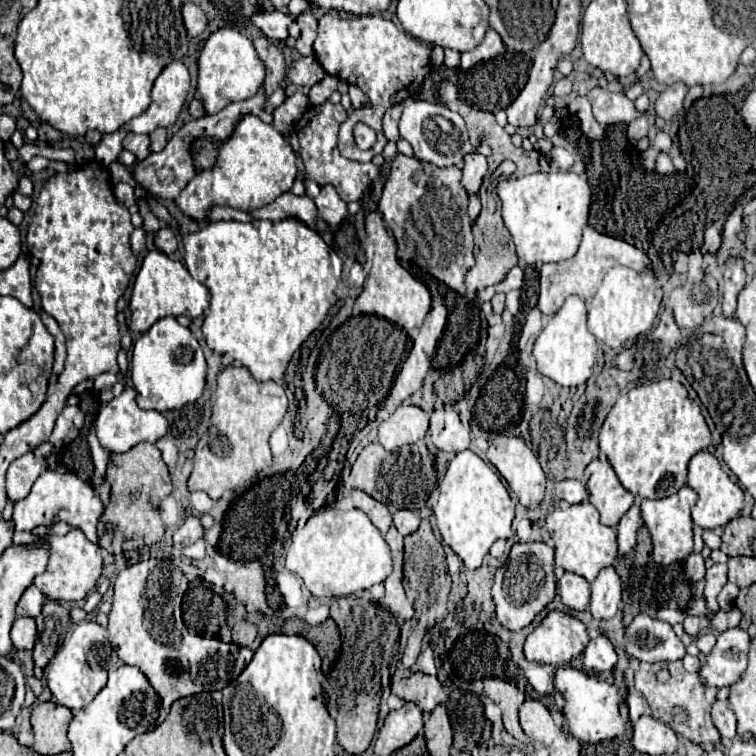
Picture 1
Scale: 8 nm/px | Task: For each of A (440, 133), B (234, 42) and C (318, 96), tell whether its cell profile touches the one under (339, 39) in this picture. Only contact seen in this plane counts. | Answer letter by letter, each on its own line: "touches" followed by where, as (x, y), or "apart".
A: touches (406, 98)
B: apart
C: touches (333, 76)

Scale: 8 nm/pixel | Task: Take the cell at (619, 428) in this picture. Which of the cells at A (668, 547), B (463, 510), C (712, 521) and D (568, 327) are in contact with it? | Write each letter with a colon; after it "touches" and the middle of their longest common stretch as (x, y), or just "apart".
A: touches (666, 496)
B: apart
C: touches (688, 464)
D: apart

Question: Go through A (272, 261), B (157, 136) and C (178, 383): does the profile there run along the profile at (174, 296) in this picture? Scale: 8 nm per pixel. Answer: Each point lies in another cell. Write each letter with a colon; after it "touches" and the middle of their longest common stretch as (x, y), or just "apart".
A: touches (198, 281)
B: apart
C: touches (156, 321)

